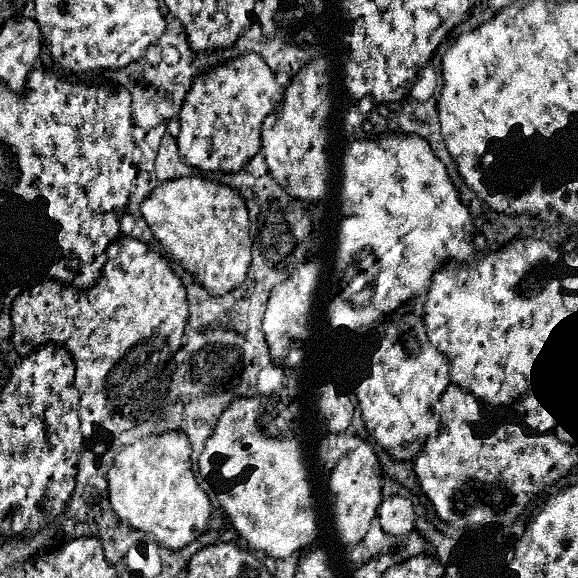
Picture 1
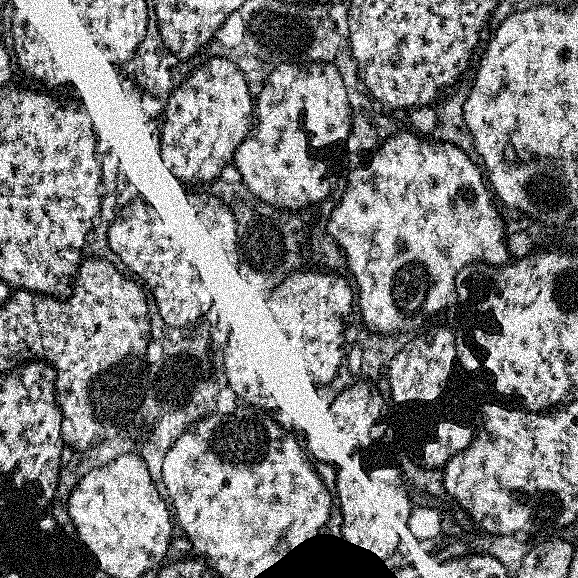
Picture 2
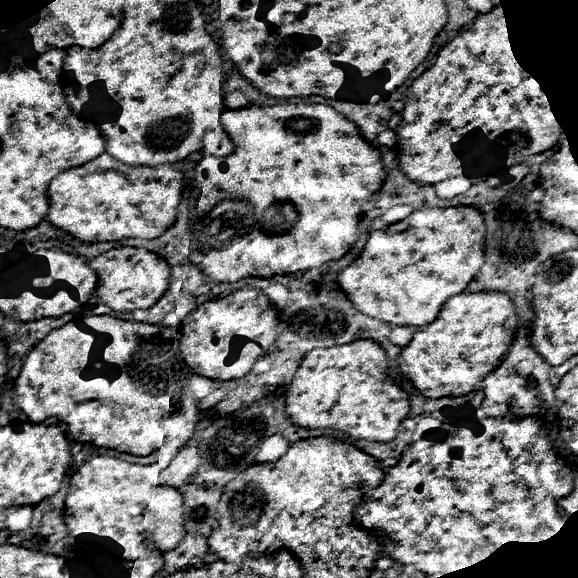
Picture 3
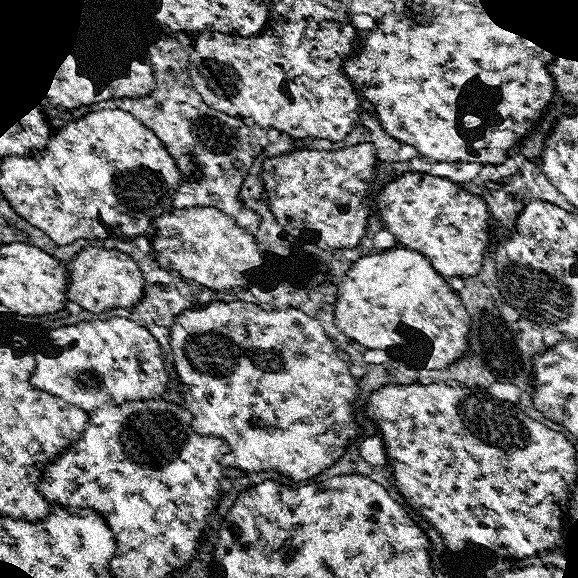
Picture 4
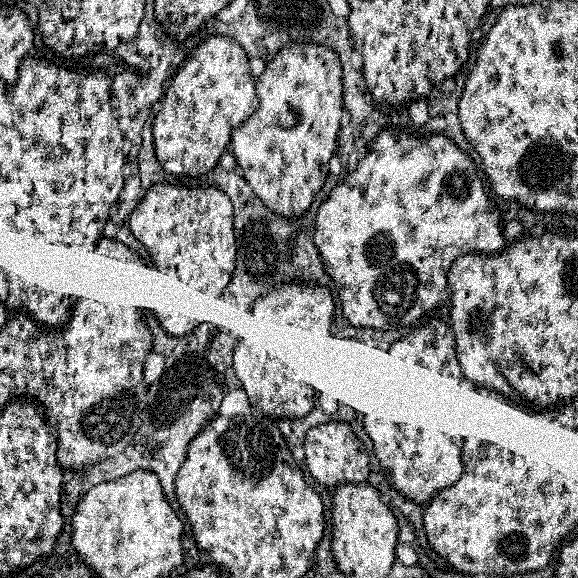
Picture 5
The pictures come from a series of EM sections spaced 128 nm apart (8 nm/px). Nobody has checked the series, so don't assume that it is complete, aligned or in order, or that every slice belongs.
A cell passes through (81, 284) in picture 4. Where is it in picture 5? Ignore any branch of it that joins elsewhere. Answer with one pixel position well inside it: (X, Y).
(335, 455)

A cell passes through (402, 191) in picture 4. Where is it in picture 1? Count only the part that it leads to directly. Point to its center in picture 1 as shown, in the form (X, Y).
(222, 124)

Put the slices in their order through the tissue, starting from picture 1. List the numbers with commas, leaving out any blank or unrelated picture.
1, 2, 5, 3, 4

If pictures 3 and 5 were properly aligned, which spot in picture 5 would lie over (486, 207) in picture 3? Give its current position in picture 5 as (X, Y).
(318, 41)

